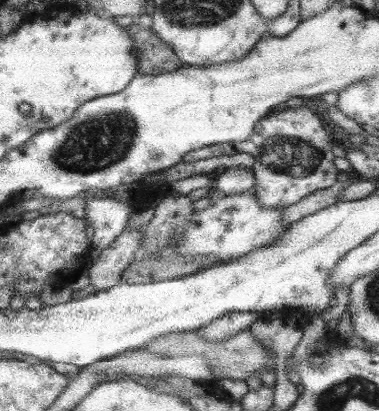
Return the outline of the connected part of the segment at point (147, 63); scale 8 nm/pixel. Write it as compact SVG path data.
M137 20L126 28L134 40L134 50L138 56L136 74L170 73L170 71L183 66L180 58L174 52L174 48L160 40L151 29L141 29Z

